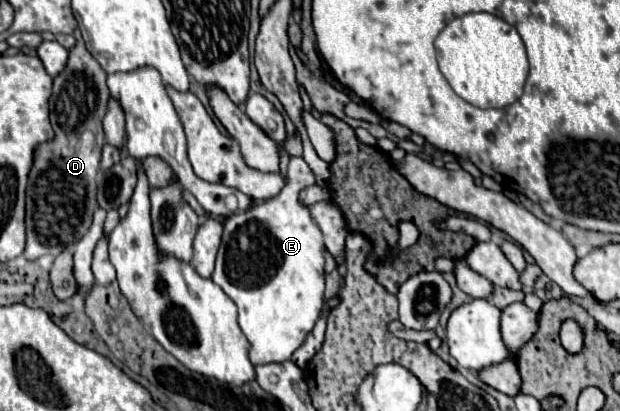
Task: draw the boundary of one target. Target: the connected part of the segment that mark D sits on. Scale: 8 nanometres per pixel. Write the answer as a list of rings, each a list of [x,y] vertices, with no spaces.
[[[74,31],[76,47],[70,49],[66,69],[54,79],[50,97],[50,121],[56,137],[38,145],[34,167],[26,189],[26,249],[24,257],[34,261],[40,255],[58,255],[76,243],[92,223],[96,209],[96,173],[104,145],[102,117],[110,97],[106,73],[86,49],[80,31]]]

